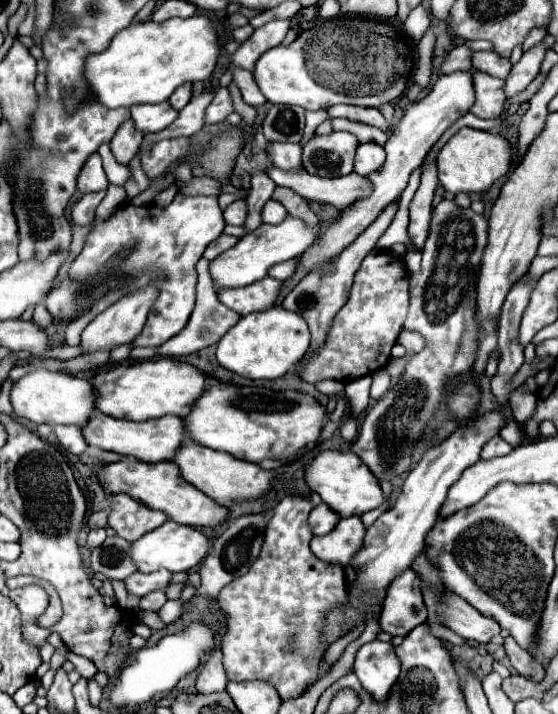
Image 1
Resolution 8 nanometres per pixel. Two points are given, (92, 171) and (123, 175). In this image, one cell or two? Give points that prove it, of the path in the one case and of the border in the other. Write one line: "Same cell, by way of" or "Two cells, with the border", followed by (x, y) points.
Two cells, with the border (99, 152), (100, 157), (102, 158), (103, 168), (106, 177), (108, 178), (109, 185)

